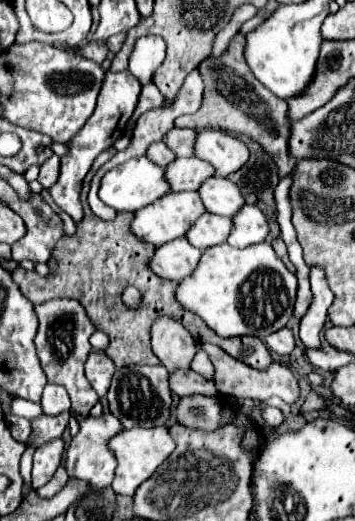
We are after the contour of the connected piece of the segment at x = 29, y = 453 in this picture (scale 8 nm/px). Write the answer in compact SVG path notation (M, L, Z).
M28 447L22 454L22 457L20 460L20 474L24 480L24 484L22 488L23 498L31 490L33 490L31 485L31 470L32 470L34 452L35 452L34 447Z

